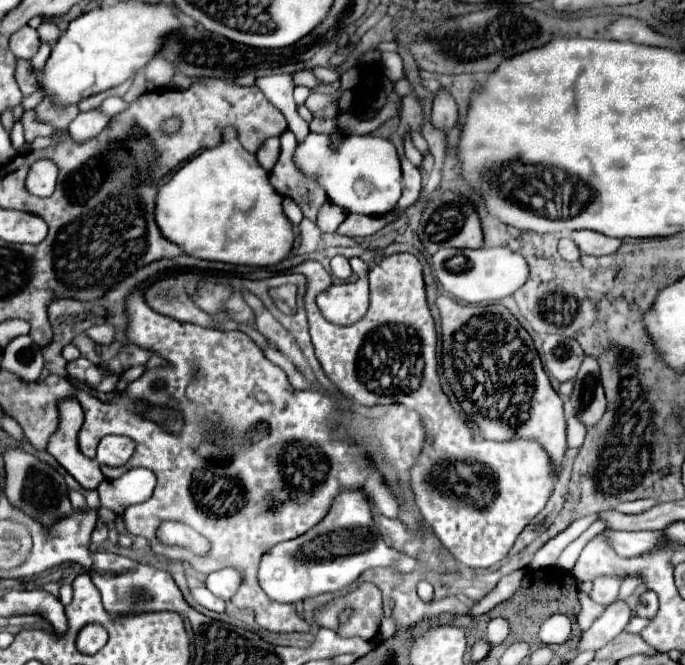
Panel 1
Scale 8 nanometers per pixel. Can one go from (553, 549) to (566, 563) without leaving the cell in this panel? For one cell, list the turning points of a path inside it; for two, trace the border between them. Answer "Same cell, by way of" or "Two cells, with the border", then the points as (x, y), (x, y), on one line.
Two cells, with the border (555, 567), (558, 558), (562, 555), (562, 552), (589, 528)

